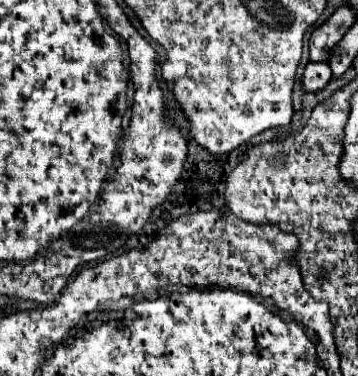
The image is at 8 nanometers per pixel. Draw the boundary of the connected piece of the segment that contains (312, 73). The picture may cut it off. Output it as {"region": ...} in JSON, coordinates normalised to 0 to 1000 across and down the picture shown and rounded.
{"region":[[[866,165],[849,186],[844,223],[860,245],[888,245],[922,218],[922,207],[927,207],[927,186],[916,181],[911,165]]]}

